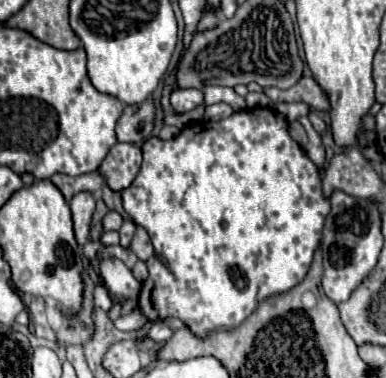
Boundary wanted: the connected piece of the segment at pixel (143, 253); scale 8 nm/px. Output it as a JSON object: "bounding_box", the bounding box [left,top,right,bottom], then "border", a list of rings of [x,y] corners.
{"bounding_box":[131,227,153,261],"border":[[[137,227],[135,237],[133,237],[133,241],[131,241],[131,251],[133,251],[135,257],[141,259],[141,261],[147,261],[147,259],[153,255],[153,247],[151,247],[151,243],[149,243],[149,235],[147,235],[147,231],[143,231],[143,227]]]}

